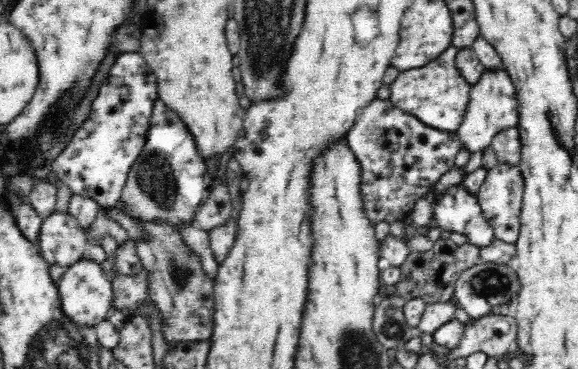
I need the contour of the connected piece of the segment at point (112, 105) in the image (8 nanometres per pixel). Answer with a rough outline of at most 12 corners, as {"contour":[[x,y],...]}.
{"contour":[[120,54],[51,164],[113,207],[144,147],[157,77]]}

